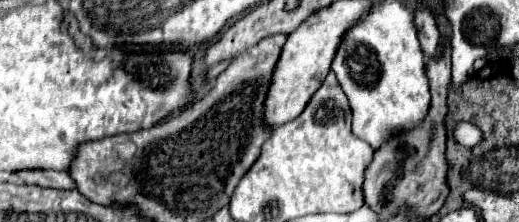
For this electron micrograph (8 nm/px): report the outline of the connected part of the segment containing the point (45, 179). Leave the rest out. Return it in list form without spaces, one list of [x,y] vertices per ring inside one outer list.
[[[20,171],[18,175],[24,183],[32,183],[40,187],[56,187],[56,189],[76,187],[76,181],[72,181],[68,173],[60,173],[60,171]]]

